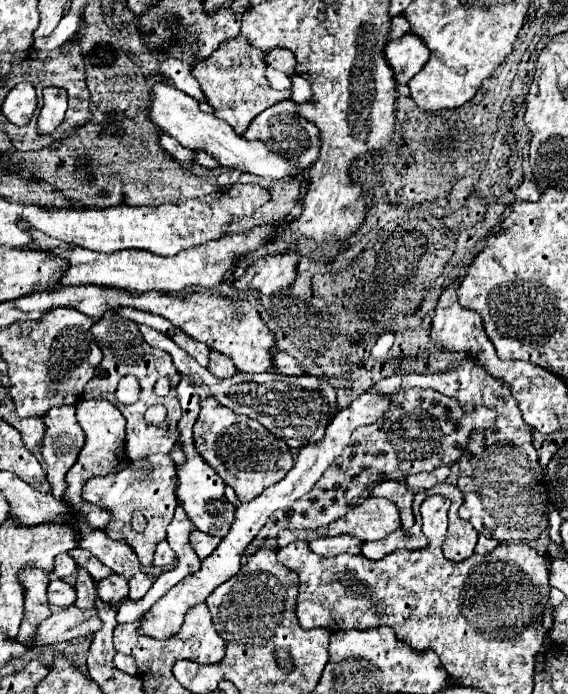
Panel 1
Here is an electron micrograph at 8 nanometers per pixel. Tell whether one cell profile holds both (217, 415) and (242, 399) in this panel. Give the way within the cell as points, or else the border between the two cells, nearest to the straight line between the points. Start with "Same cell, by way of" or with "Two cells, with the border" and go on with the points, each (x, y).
Two cells, with the border (205, 395), (213, 397), (219, 404), (230, 408), (237, 414), (257, 420), (269, 432), (285, 440)

